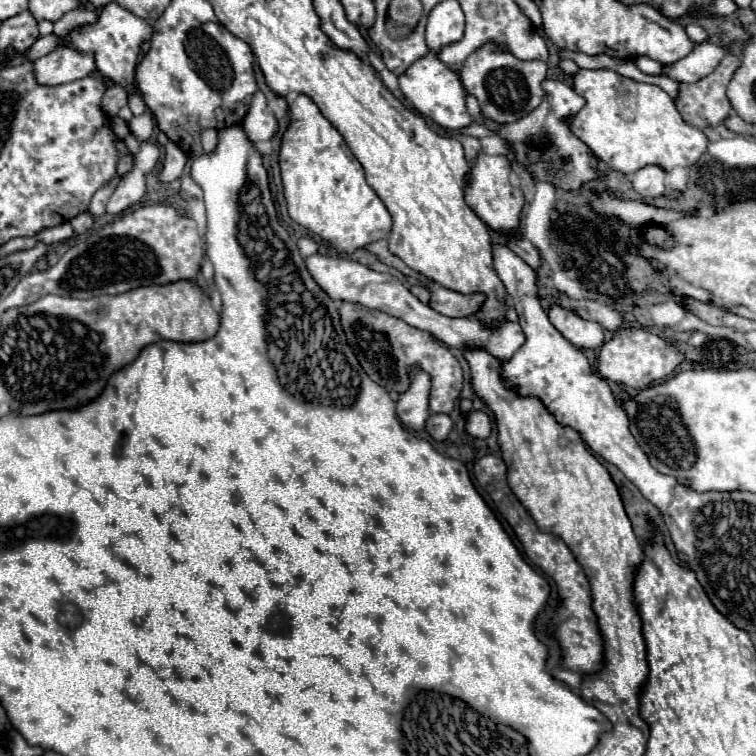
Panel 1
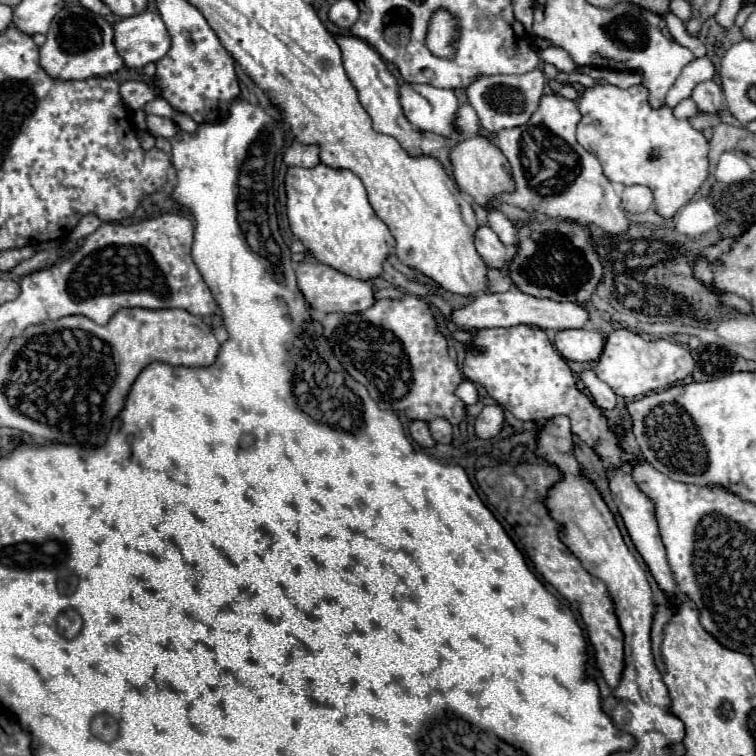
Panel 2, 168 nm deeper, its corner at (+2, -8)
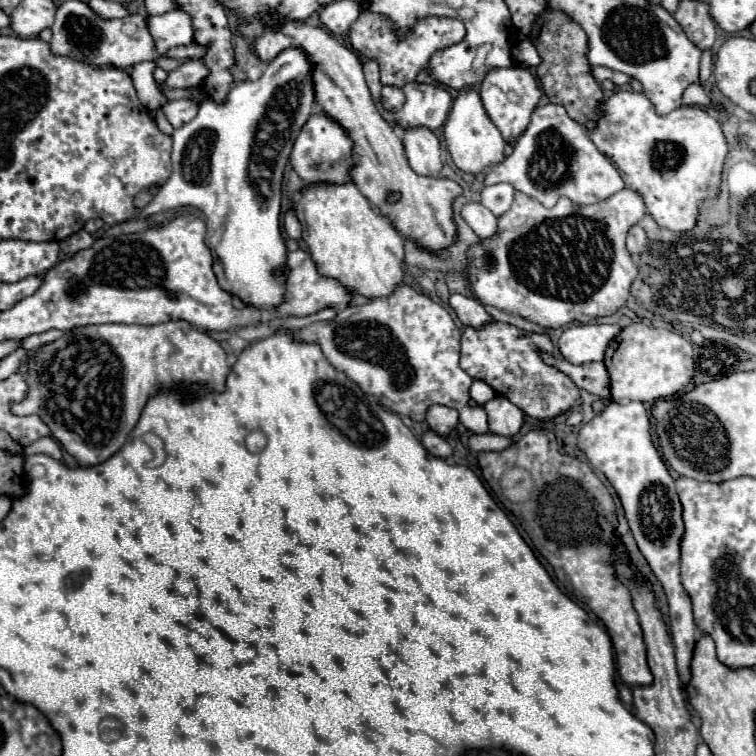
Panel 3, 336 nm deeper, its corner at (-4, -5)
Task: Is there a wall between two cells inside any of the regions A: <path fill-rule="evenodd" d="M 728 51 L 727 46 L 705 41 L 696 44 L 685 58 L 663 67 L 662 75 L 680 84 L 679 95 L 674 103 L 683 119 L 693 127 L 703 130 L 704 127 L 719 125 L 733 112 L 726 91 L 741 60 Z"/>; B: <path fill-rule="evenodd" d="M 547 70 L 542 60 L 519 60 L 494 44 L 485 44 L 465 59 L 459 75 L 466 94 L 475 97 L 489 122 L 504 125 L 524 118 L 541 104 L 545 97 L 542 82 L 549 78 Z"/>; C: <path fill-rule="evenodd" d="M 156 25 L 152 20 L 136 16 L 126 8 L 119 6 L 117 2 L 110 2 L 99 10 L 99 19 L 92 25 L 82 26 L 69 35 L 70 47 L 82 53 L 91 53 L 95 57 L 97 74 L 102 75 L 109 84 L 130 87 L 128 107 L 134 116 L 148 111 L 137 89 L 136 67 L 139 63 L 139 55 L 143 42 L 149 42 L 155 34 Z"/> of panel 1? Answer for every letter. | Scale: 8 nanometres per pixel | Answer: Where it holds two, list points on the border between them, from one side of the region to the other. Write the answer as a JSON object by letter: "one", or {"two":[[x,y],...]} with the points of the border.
{"A":{"two":[[727,52],[710,73],[697,81],[680,85]]},"B":"one","C":"one"}

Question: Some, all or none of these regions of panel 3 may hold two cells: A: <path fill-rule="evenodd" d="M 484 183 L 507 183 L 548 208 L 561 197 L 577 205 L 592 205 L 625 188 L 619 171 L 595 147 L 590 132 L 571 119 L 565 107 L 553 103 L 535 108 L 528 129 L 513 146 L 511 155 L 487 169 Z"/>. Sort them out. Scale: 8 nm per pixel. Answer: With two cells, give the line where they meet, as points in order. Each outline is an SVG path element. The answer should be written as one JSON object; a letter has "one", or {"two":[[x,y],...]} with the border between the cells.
{"A":"one"}

